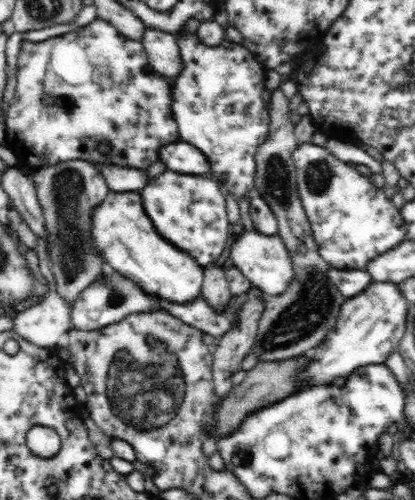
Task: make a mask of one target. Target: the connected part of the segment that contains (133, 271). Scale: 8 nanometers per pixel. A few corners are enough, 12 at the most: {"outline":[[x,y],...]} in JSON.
{"outline":[[109,191],[90,237],[105,264],[176,304],[204,269],[167,242],[138,191]]}

